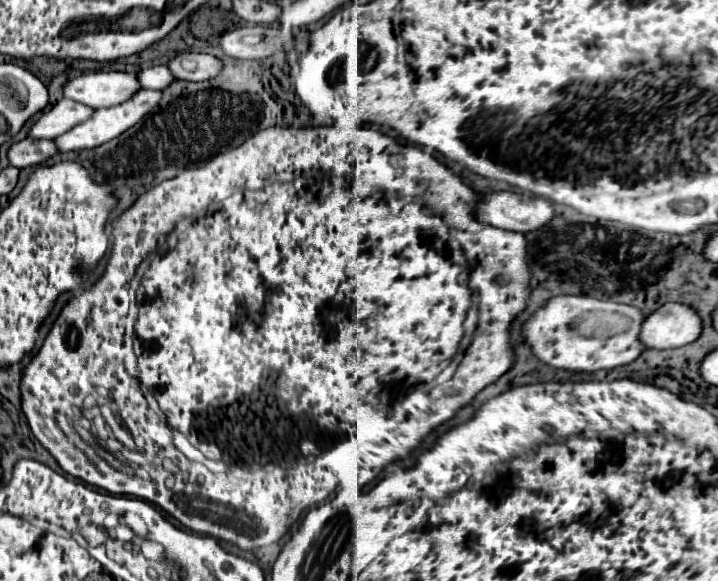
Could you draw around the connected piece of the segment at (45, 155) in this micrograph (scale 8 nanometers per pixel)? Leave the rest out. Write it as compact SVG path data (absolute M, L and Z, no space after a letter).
M23 139L23 141L9 147L7 159L9 159L9 165L21 169L21 167L39 165L41 161L47 161L55 153L57 153L57 149L55 149L55 145L51 145L51 141Z

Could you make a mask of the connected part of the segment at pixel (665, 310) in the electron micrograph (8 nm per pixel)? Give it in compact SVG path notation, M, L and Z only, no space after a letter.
M667 303L653 311L641 325L639 339L645 349L677 349L695 341L701 333L701 319L687 305Z

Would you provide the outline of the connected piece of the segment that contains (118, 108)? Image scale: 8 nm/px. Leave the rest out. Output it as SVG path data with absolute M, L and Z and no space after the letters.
M139 89L137 93L133 93L127 101L119 103L119 105L113 105L113 107L103 107L103 109L95 109L95 113L75 125L73 129L69 129L67 133L55 137L55 145L61 153L67 153L67 151L77 151L77 149L87 149L87 147L99 147L107 141L111 141L113 137L117 137L119 133L127 131L131 125L135 125L135 121L139 121L139 117L143 117L143 113L149 113L157 103L159 103L159 93L161 91L145 91L145 89Z

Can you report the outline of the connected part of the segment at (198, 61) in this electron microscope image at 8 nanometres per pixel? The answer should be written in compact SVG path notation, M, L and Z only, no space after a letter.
M179 53L167 61L167 67L175 79L207 81L219 73L221 61L203 53Z

